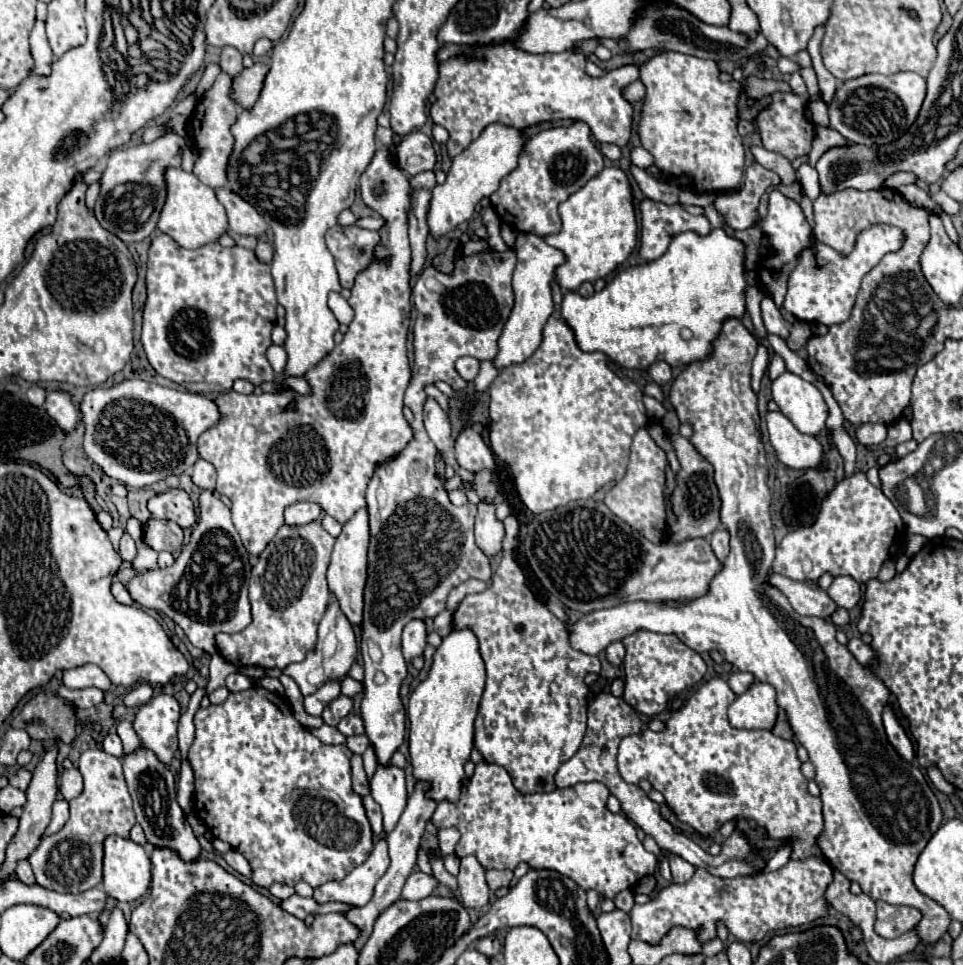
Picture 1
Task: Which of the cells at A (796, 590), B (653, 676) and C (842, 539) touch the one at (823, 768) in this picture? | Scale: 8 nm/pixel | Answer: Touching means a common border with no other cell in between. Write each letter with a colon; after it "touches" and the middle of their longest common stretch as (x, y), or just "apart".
A: touches (790, 603)
B: touches (665, 633)
C: touches (774, 557)

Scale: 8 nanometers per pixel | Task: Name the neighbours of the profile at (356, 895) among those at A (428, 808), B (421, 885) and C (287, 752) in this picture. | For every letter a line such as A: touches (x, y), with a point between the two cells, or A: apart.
A: touches (380, 877)
B: apart
C: touches (349, 872)

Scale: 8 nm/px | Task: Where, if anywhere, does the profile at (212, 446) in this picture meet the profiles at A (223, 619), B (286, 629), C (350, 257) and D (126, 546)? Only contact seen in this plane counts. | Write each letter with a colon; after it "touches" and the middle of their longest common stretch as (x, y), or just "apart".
A: touches (238, 534)
B: touches (270, 541)
C: touches (371, 262)
D: apart

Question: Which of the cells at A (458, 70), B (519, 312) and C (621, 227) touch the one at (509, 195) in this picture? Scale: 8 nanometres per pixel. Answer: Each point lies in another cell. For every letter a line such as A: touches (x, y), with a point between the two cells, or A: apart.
A: touches (589, 129)
B: touches (531, 233)
C: touches (566, 199)

